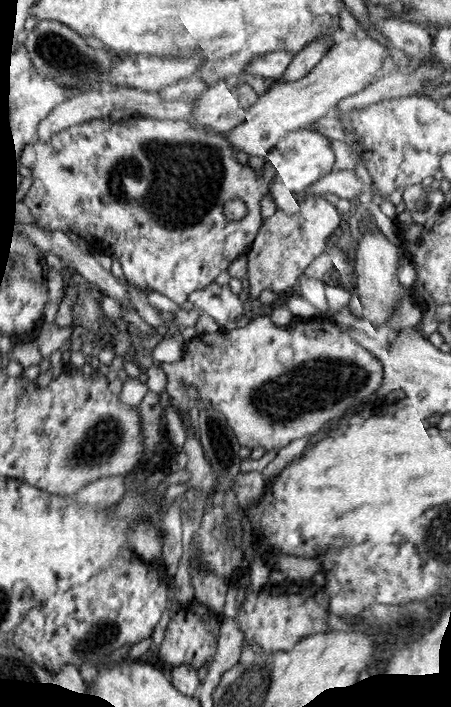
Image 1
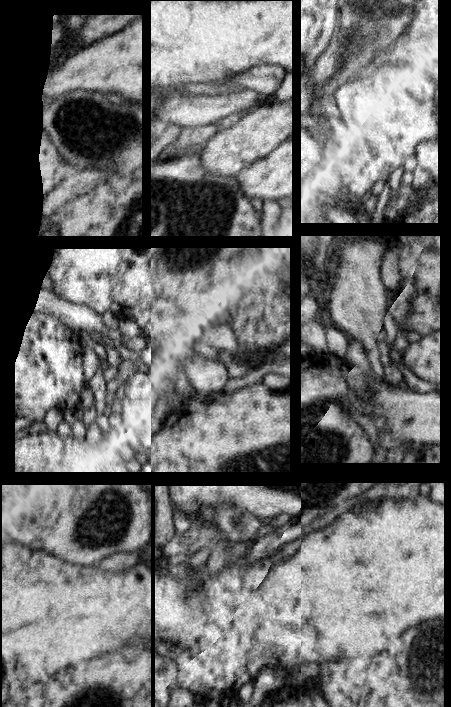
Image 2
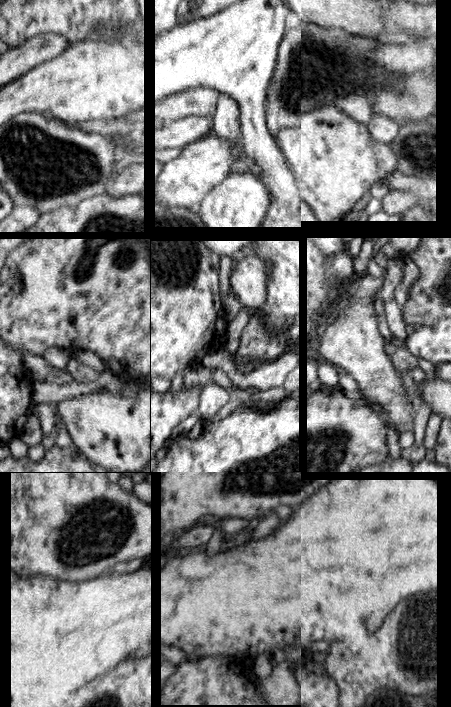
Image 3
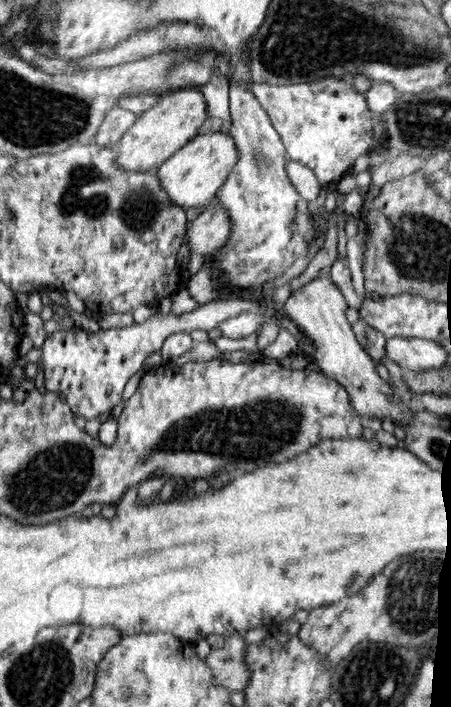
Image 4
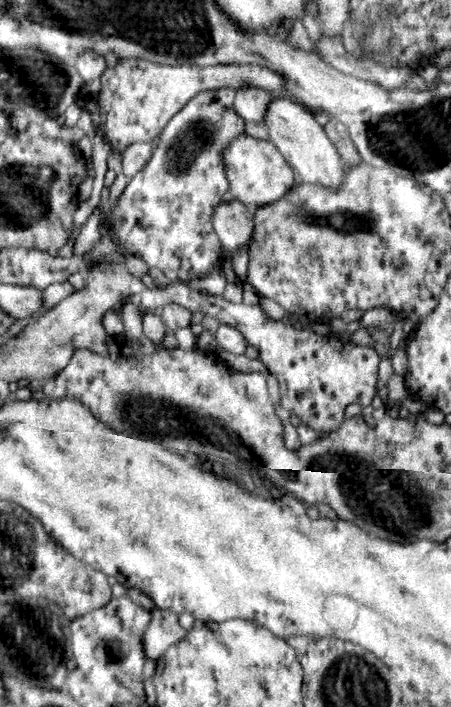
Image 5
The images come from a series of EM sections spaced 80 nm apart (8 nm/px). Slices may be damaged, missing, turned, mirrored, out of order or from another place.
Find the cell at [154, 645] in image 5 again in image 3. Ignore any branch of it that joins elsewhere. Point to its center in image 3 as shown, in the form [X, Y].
[281, 690]

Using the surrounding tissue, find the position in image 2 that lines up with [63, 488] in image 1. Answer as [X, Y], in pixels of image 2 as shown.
[74, 558]

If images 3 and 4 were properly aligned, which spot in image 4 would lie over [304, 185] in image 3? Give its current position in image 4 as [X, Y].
[300, 150]

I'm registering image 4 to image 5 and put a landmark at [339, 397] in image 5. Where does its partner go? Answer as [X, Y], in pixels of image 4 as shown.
[75, 386]

